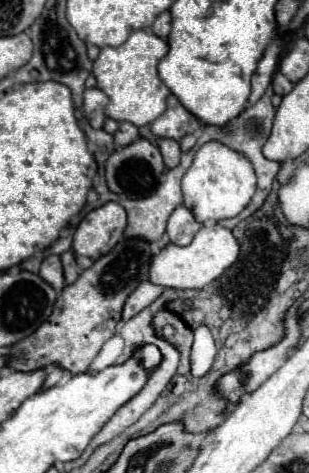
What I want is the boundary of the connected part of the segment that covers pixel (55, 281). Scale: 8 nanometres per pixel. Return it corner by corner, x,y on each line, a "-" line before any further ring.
48,256
48,258
44,258
44,262
40,266
40,278
44,278
56,292
60,292
66,286
64,284
64,276
62,276
60,256

